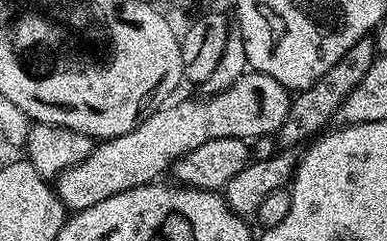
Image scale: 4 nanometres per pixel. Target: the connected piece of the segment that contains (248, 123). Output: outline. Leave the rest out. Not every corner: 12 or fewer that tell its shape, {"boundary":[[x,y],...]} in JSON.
{"boundary":[[247,71],[98,140],[55,178],[66,210],[152,185],[211,139],[274,136],[291,93]]}

